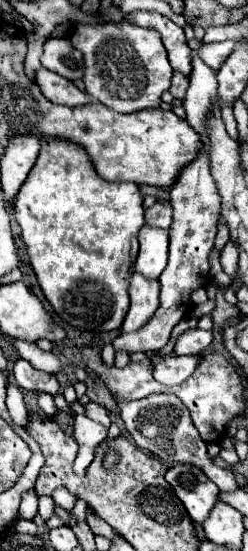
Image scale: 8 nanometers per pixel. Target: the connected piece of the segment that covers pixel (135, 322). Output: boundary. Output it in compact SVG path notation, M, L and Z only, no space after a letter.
M133 273L129 297L131 307L121 325L123 333L133 333L151 321L151 317L159 309L159 283L147 281L145 277L139 277L139 273Z

